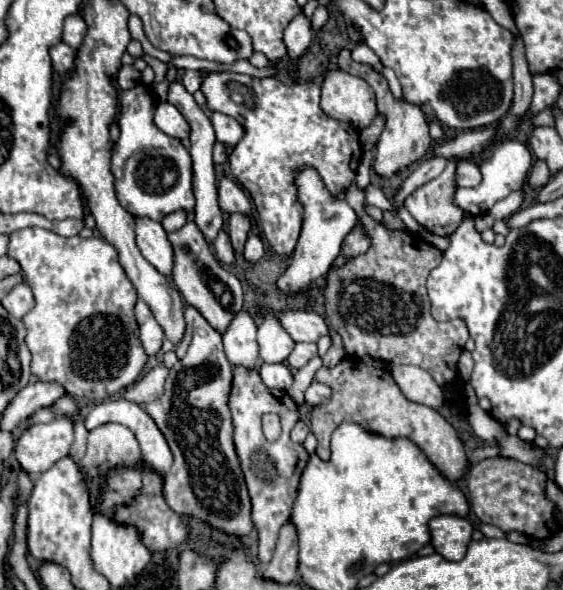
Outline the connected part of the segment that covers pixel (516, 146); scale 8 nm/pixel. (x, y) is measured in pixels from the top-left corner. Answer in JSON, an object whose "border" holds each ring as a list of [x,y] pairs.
{"border":[[[505,140],[503,144],[495,146],[491,160],[479,164],[479,170],[483,174],[481,184],[477,188],[459,188],[457,194],[455,194],[455,202],[467,214],[481,216],[487,210],[491,210],[497,200],[509,196],[515,190],[523,190],[527,174],[529,174],[529,168],[531,168],[531,154],[529,154],[529,150],[521,142],[517,142],[517,140]]]}

